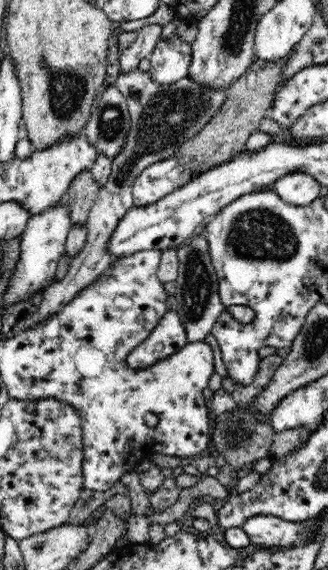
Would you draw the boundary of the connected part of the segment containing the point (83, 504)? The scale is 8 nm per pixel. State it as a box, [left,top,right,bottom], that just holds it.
[68,482,128,524]

